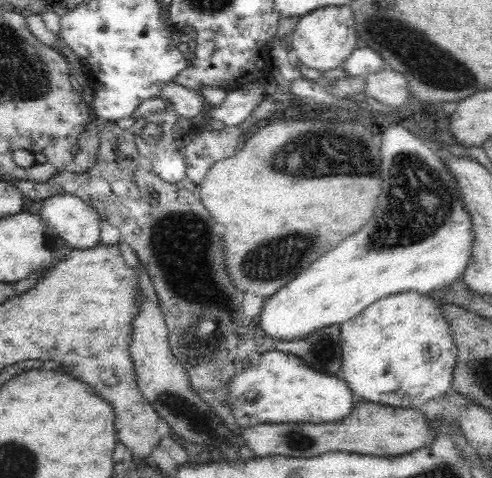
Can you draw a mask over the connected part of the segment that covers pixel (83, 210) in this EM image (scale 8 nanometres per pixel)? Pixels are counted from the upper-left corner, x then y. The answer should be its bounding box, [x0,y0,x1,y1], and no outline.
[38,194,100,250]

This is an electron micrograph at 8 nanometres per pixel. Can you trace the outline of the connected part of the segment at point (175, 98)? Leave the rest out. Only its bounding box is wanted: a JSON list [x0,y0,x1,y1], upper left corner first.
[158,81,208,122]

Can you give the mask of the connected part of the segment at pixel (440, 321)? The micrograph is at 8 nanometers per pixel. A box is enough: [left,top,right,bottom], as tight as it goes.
[341,291,457,408]

